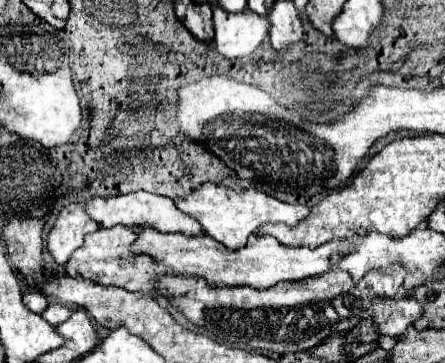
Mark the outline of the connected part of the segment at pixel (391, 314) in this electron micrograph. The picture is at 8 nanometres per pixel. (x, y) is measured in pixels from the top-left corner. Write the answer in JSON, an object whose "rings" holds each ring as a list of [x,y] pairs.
{"rings":[[[396,298],[374,302],[374,322],[378,324],[378,332],[384,336],[400,336],[418,316],[422,308],[416,300]]]}

